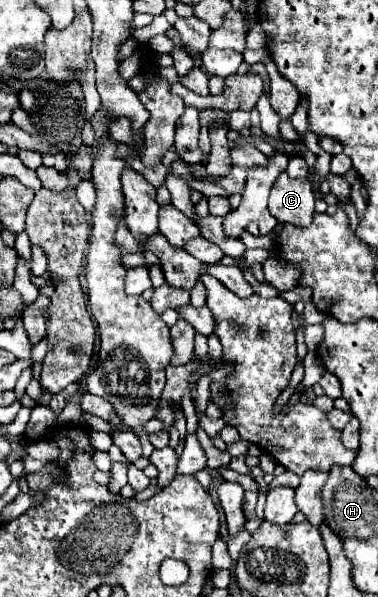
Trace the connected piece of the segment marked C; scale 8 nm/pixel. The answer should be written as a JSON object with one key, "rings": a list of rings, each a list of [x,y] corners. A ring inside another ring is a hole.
{"rings":[[[286,172],[278,176],[268,198],[270,214],[284,224],[308,226],[314,214],[314,192],[306,178],[294,180]]]}

